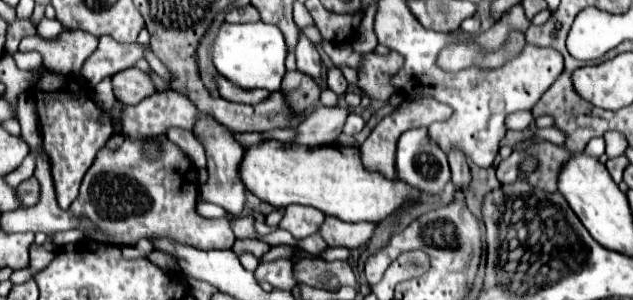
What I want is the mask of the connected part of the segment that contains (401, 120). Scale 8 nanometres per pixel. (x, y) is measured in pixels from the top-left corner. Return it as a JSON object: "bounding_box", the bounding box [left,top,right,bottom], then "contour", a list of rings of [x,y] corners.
{"bounding_box":[360,99,452,177],"contour":[[[422,99],[422,103],[402,103],[396,111],[392,111],[390,115],[386,115],[370,133],[370,137],[360,145],[362,151],[362,163],[366,163],[366,167],[380,171],[386,177],[396,177],[394,171],[394,147],[398,137],[408,131],[408,129],[416,129],[422,127],[424,123],[436,123],[436,121],[448,121],[452,117],[452,107],[446,107],[444,103],[438,103],[434,99]]]}

